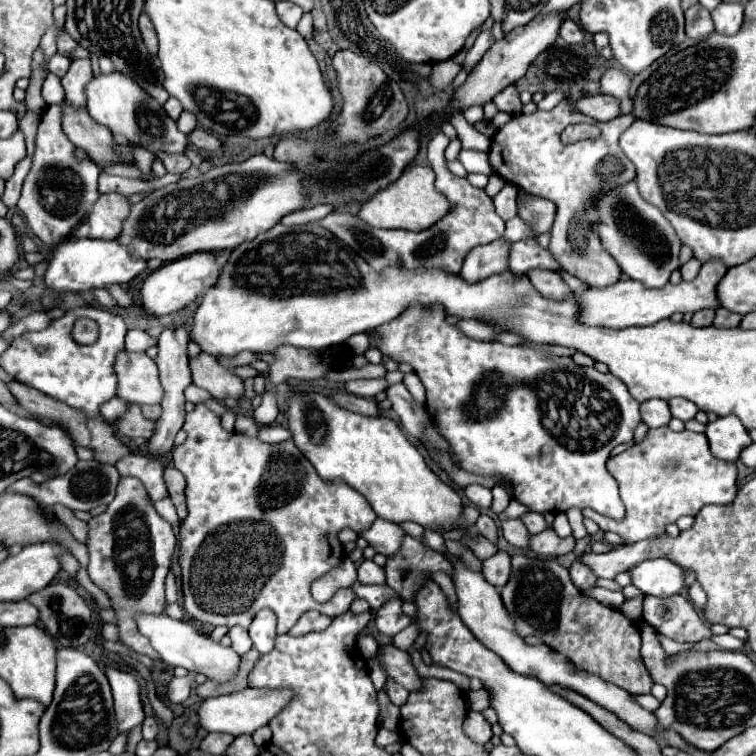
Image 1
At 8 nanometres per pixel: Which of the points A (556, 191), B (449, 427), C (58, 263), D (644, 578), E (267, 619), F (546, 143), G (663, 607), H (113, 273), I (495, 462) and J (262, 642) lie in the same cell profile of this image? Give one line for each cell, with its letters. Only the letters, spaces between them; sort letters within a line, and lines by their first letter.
A F
B I
C H
D
E J
G

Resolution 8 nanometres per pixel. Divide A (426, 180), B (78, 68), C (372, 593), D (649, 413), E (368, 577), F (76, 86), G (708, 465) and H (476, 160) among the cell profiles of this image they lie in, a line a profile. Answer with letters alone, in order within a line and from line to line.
A
B F
C
D
E
G
H

